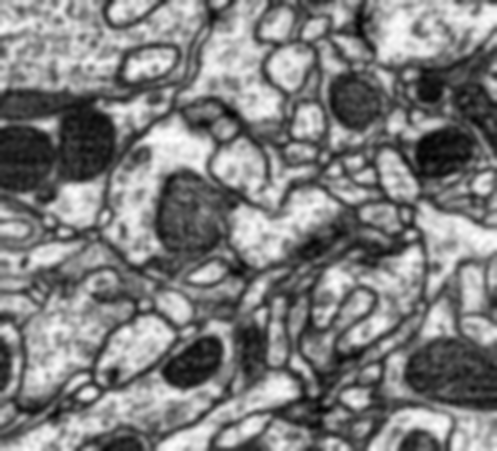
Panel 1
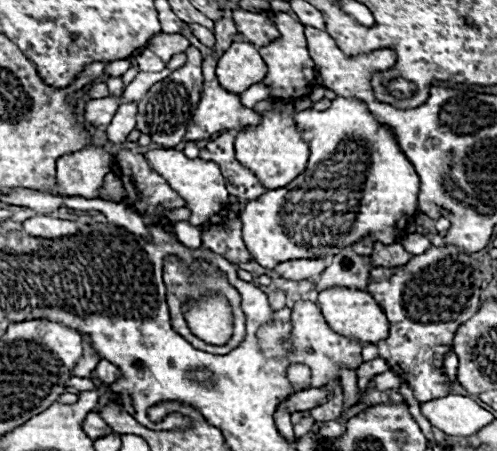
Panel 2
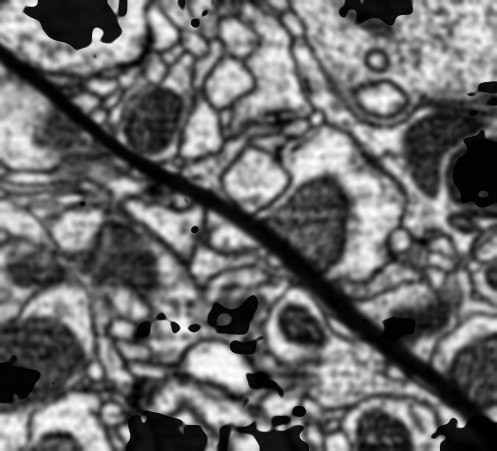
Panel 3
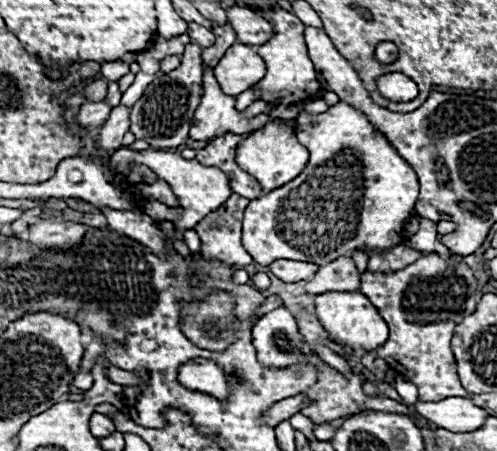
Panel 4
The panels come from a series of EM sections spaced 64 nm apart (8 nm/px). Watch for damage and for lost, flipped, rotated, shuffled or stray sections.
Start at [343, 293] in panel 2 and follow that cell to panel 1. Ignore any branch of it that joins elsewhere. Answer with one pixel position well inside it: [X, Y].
[134, 347]

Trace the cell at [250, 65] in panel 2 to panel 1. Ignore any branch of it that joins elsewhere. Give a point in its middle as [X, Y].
[286, 68]

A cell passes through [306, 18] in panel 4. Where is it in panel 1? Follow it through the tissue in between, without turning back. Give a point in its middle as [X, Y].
[219, 0]

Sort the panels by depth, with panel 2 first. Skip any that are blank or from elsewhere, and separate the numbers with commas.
2, 4, 3, 1

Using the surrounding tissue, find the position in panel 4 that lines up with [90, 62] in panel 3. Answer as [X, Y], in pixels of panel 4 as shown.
[101, 49]

